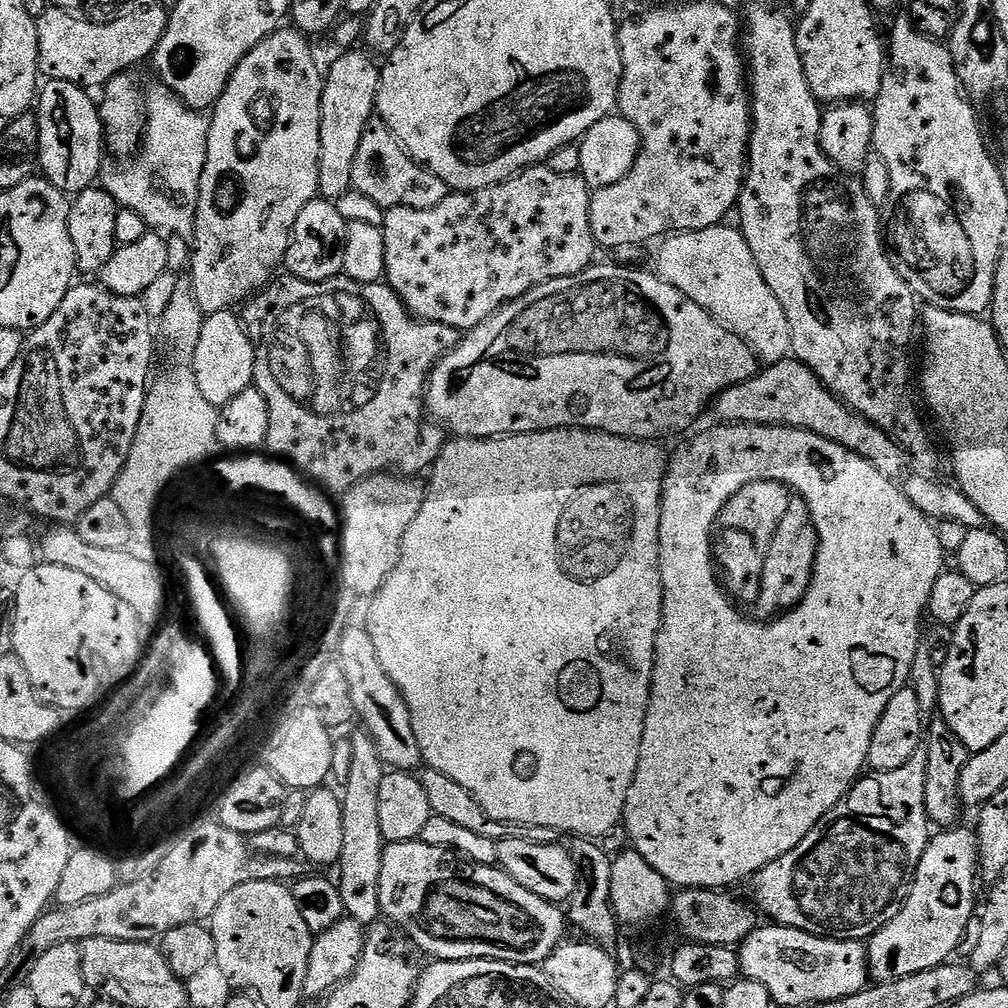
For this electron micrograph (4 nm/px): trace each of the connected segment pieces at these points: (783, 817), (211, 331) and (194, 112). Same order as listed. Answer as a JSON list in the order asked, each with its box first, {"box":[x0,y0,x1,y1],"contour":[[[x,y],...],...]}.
[{"box":[622,423,946,890],"contour":[[[721,423],[721,424],[720,424],[720,425],[719,425],[719,427],[720,427],[720,428],[712,428],[712,429],[710,429],[710,430],[709,430],[709,432],[704,432],[704,433],[702,433],[702,434],[701,434],[701,436],[696,436],[696,437],[694,437],[694,438],[693,438],[693,440],[692,440],[692,441],[690,441],[690,442],[689,442],[689,444],[688,444],[688,445],[686,445],[686,446],[685,446],[685,448],[680,448],[680,449],[678,449],[678,450],[677,450],[677,452],[676,452],[676,453],[674,453],[674,454],[673,454],[673,456],[672,456],[672,453],[671,453],[671,456],[670,456],[670,459],[669,459],[669,460],[668,460],[668,470],[667,470],[667,472],[665,472],[665,474],[664,474],[664,497],[663,497],[663,498],[662,498],[662,502],[661,502],[661,503],[660,503],[660,573],[661,573],[661,574],[662,574],[662,590],[663,590],[663,591],[664,591],[664,605],[663,605],[663,606],[662,606],[662,622],[661,622],[661,623],[660,623],[660,629],[659,629],[659,630],[658,630],[658,642],[657,642],[657,643],[656,643],[656,661],[655,661],[655,662],[654,662],[654,674],[653,674],[653,675],[652,675],[652,693],[651,693],[651,694],[650,694],[650,702],[649,702],[649,703],[648,703],[648,713],[647,713],[647,714],[646,714],[646,726],[645,726],[645,727],[644,727],[644,733],[643,733],[643,734],[642,734],[642,754],[641,754],[641,755],[640,755],[640,757],[639,757],[639,758],[638,758],[638,770],[637,770],[637,771],[636,771],[636,773],[635,773],[635,774],[634,774],[634,782],[630,782],[630,794],[626,794],[626,806],[625,806],[625,807],[624,807],[624,815],[623,815],[623,817],[622,817],[622,828],[625,828],[625,830],[626,830],[626,831],[628,831],[628,840],[629,840],[629,842],[627,842],[627,843],[628,843],[628,844],[629,844],[629,845],[631,845],[631,847],[632,847],[632,848],[633,848],[633,849],[635,849],[635,850],[636,850],[636,852],[637,852],[637,853],[638,853],[638,854],[640,854],[640,855],[641,855],[641,856],[642,856],[642,858],[644,858],[644,859],[645,859],[645,861],[646,861],[646,862],[648,862],[648,863],[649,863],[649,864],[650,864],[650,866],[652,866],[652,867],[653,867],[653,868],[654,868],[654,870],[656,870],[656,871],[657,871],[657,872],[658,872],[658,874],[660,874],[660,875],[661,875],[661,876],[662,876],[662,878],[664,878],[664,879],[665,879],[665,880],[667,880],[667,881],[668,881],[668,883],[669,883],[669,884],[670,884],[670,885],[672,885],[672,886],[675,886],[675,887],[676,887],[676,888],[677,888],[677,889],[680,889],[680,890],[683,890],[683,889],[685,889],[685,888],[714,888],[714,889],[717,889],[717,890],[724,890],[724,889],[727,889],[727,888],[728,888],[728,887],[729,887],[729,886],[732,886],[732,885],[728,885],[728,884],[736,884],[736,883],[738,883],[738,882],[739,882],[739,880],[744,880],[744,879],[746,879],[746,880],[745,880],[745,881],[747,881],[747,880],[748,880],[748,879],[749,879],[749,878],[752,878],[752,877],[755,877],[755,875],[756,875],[756,873],[757,873],[757,872],[761,872],[761,871],[762,871],[762,870],[763,870],[763,869],[764,869],[764,868],[765,868],[765,867],[766,867],[766,866],[767,866],[767,864],[769,864],[769,863],[770,863],[770,862],[774,862],[774,861],[775,861],[775,860],[777,860],[777,859],[778,859],[778,858],[782,858],[782,854],[786,854],[786,853],[787,853],[787,852],[789,852],[789,851],[790,851],[790,850],[794,850],[794,846],[798,846],[798,842],[802,842],[802,838],[806,838],[806,834],[810,834],[810,830],[814,830],[814,826],[815,826],[815,825],[816,825],[816,823],[818,823],[818,821],[819,821],[819,820],[820,820],[820,819],[821,819],[821,818],[823,818],[823,817],[824,817],[824,815],[826,815],[826,814],[827,814],[827,812],[828,812],[828,811],[830,811],[830,810],[831,810],[831,808],[832,808],[832,807],[834,807],[834,805],[835,805],[835,804],[837,804],[837,802],[839,802],[839,801],[840,801],[840,800],[841,800],[841,798],[843,798],[843,797],[844,797],[844,796],[845,796],[845,795],[846,795],[846,793],[848,793],[848,791],[849,791],[849,790],[850,790],[850,789],[852,789],[852,786],[853,786],[853,784],[855,784],[855,783],[856,783],[856,781],[857,781],[857,780],[859,780],[859,779],[860,779],[860,777],[861,777],[861,775],[862,775],[862,773],[863,773],[863,772],[864,772],[864,771],[865,771],[865,768],[866,768],[866,765],[867,765],[867,763],[868,763],[868,755],[869,755],[869,754],[870,754],[870,738],[874,738],[874,730],[875,730],[875,729],[876,729],[876,727],[877,727],[877,726],[878,726],[878,722],[879,722],[879,721],[880,721],[880,719],[881,719],[881,718],[882,718],[882,714],[883,714],[883,713],[884,713],[884,711],[885,711],[885,710],[886,710],[886,705],[887,705],[887,704],[888,704],[888,703],[890,703],[890,698],[894,698],[894,694],[898,694],[898,690],[902,690],[902,689],[903,689],[903,688],[904,688],[904,687],[905,687],[905,686],[906,686],[906,685],[907,685],[907,684],[908,684],[908,683],[909,683],[909,681],[911,681],[911,680],[908,680],[908,679],[910,679],[910,678],[911,678],[911,676],[912,676],[912,667],[914,667],[914,666],[915,666],[915,664],[916,664],[916,655],[918,655],[918,654],[919,654],[919,652],[920,652],[920,619],[922,619],[922,618],[923,618],[923,619],[925,619],[925,616],[926,616],[926,613],[927,613],[927,611],[928,611],[928,599],[929,599],[929,598],[930,598],[930,590],[934,590],[934,582],[938,582],[938,578],[939,578],[939,577],[940,577],[940,573],[941,573],[941,572],[943,572],[943,571],[945,571],[945,568],[946,568],[946,564],[944,564],[944,560],[946,560],[946,553],[944,553],[944,551],[943,551],[943,550],[942,550],[942,542],[938,542],[938,534],[937,534],[937,533],[936,533],[936,524],[935,524],[935,523],[933,523],[933,521],[931,521],[931,520],[929,520],[929,519],[928,519],[928,517],[927,517],[927,516],[924,516],[924,515],[923,515],[923,514],[922,514],[922,510],[918,510],[918,506],[914,506],[914,502],[910,502],[910,498],[906,498],[906,494],[902,494],[902,490],[898,490],[898,486],[894,486],[894,482],[890,482],[890,478],[886,478],[886,477],[884,477],[884,476],[883,476],[883,474],[882,474],[882,473],[880,473],[880,472],[879,472],[879,470],[874,470],[874,466],[870,466],[870,462],[866,462],[866,458],[858,458],[858,454],[854,454],[854,453],[853,453],[853,452],[851,452],[851,451],[850,451],[850,450],[846,450],[846,446],[838,446],[838,442],[830,442],[830,441],[829,441],[829,440],[827,440],[827,439],[826,439],[826,438],[822,438],[822,437],[821,437],[821,436],[819,436],[819,435],[818,435],[818,434],[814,434],[814,433],[813,433],[813,432],[807,432],[807,431],[806,431],[806,430],[805,430],[805,429],[804,429],[804,428],[783,428],[783,427],[782,427],[782,426],[778,426],[778,425],[777,425],[777,424],[726,424],[726,423]]]},{"box":[192,310,256,410],"contour":[[[232,310],[211,313],[202,326],[202,338],[198,338],[192,363],[192,369],[198,378],[198,390],[202,390],[206,402],[210,402],[218,410],[234,402],[234,398],[238,398],[242,390],[253,387],[255,365],[256,351],[248,331],[244,329],[243,319]]]},{"box":[102,82,209,234],"contour":[[[156,82],[144,100],[146,123],[139,153],[127,161],[120,162],[117,168],[105,167],[102,172],[102,186],[117,204],[127,206],[149,222],[156,220],[155,227],[161,233],[172,234],[179,230],[188,234],[195,229],[200,183],[204,167],[208,161],[208,125],[209,117],[203,111],[188,107],[180,97],[175,96],[162,82]]]}]

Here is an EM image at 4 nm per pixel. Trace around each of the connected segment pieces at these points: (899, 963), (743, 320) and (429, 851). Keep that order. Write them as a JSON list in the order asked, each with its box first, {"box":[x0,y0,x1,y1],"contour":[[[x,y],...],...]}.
[{"box":[867,827,980,982],"contour":[[[964,827],[937,831],[929,839],[922,862],[918,862],[907,902],[889,924],[867,941],[868,975],[873,981],[890,982],[930,970],[951,961],[959,949],[966,926],[978,912],[976,884],[980,851],[975,831]]]},{"box":[655,226,792,365],"contour":[[[717,226],[701,232],[678,232],[669,235],[660,248],[655,271],[660,279],[686,294],[686,298],[698,302],[698,306],[708,311],[719,324],[738,334],[738,338],[746,341],[765,365],[777,364],[780,360],[789,359],[792,351],[792,335],[790,322],[786,322],[786,310],[782,310],[782,302],[774,298],[774,290],[766,286],[766,278],[762,278],[762,270],[758,270],[758,262],[754,262],[754,254],[750,254],[750,246],[740,233],[739,227],[728,227]]]},{"box":[380,840,565,966],"contour":[[[421,840],[385,847],[380,910],[419,951],[429,952],[436,960],[497,960],[540,966],[565,939],[563,907],[530,894],[498,866],[474,864],[450,848],[426,846]]]}]

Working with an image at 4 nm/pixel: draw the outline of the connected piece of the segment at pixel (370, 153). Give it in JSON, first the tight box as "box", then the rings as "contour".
{"box":[353,118,450,210],"contour":[[[374,118],[358,142],[358,155],[354,158],[353,189],[366,198],[378,202],[385,210],[389,208],[413,208],[426,210],[438,206],[450,195],[450,189],[442,178],[438,178],[428,169],[416,163],[408,151],[398,143],[396,135],[384,125],[384,121]]]}

